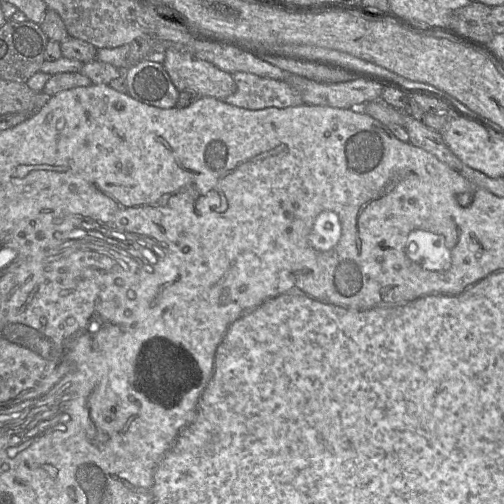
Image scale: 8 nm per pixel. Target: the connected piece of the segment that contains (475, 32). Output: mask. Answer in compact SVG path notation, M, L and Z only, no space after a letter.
M471 1L468 5L455 10L450 15L450 24L445 26L455 34L474 41L489 42L495 35L489 24L491 7Z

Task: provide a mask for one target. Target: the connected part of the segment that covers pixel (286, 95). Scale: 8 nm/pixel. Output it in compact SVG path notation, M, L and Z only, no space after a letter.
M236 72L231 75L236 84L236 91L223 100L230 105L261 110L303 104L301 96L285 80L264 78L248 72Z

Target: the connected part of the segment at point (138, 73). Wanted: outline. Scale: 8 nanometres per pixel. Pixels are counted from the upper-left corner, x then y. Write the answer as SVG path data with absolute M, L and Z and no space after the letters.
M143 60L128 66L123 74L132 98L162 109L176 107L179 91L162 64Z

